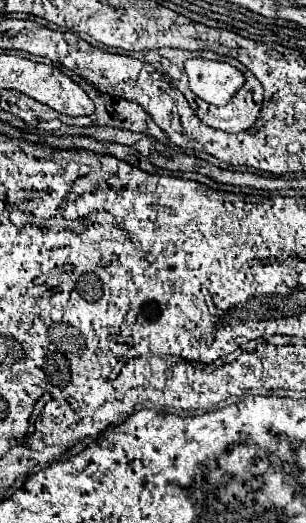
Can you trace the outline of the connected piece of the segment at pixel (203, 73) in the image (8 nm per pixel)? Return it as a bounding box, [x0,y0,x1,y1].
[184,60,244,104]

